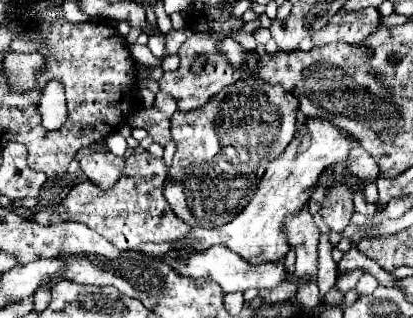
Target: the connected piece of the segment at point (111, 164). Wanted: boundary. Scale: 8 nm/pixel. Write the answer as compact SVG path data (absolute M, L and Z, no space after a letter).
M91 154L80 160L80 168L88 180L97 184L103 190L109 190L109 186L113 186L123 170L125 162L123 158L115 156L115 154Z

